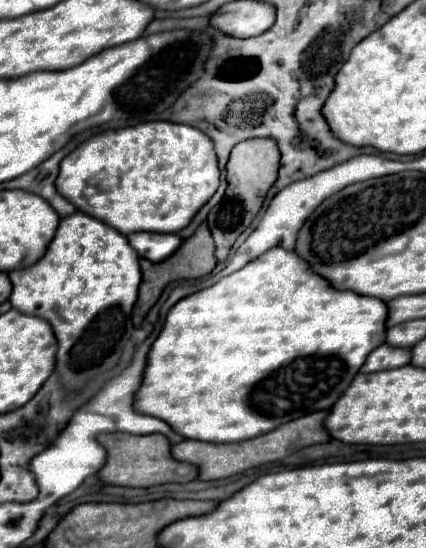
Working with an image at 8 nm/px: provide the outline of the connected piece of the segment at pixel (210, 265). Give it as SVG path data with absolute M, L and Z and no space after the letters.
M202 222L198 226L198 230L182 240L178 252L174 252L170 258L162 260L162 262L150 262L146 258L140 260L140 266L142 266L142 282L140 282L140 292L138 292L138 300L132 308L132 322L134 326L140 326L140 322L144 320L146 312L156 304L156 300L160 298L162 290L166 288L168 282L172 282L174 278L200 278L200 276L206 276L214 270L216 266L216 256L214 256L214 240L212 240L212 234L208 230L208 224Z

